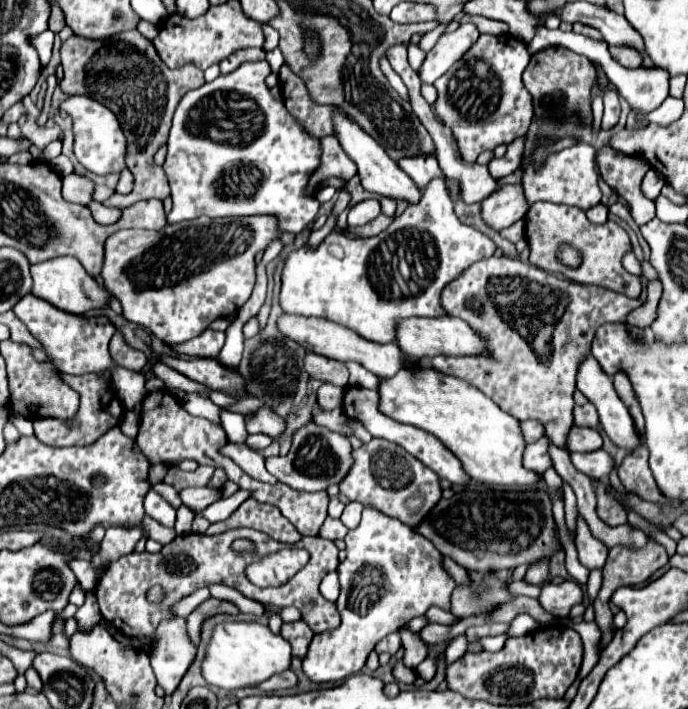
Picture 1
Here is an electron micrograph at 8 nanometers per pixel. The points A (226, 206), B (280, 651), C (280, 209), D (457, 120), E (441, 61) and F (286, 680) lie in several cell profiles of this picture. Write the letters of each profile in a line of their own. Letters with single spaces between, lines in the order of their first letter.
A C
B
D
E
F

